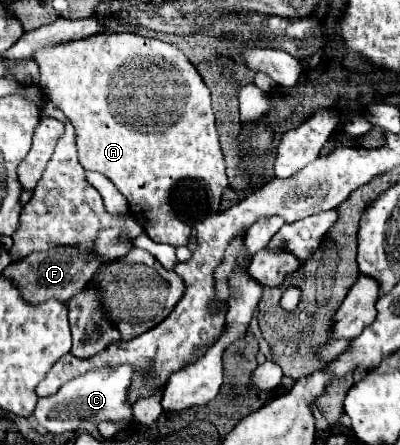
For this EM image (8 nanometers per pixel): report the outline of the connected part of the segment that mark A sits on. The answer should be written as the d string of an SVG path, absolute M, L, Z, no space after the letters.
M102 31L98 35L90 35L86 39L78 39L74 43L62 43L62 45L54 45L54 47L44 47L44 49L34 53L34 59L40 65L40 87L42 87L42 91L46 91L46 95L52 99L52 103L58 109L62 109L62 113L72 121L72 125L76 129L78 161L82 163L82 167L86 171L100 171L102 175L106 175L118 187L118 191L126 197L134 219L138 219L138 223L142 223L146 235L152 241L168 243L172 247L186 245L188 239L190 239L192 227L198 221L206 219L208 215L218 213L222 191L228 187L224 157L222 157L218 131L216 131L216 119L214 119L212 101L210 101L210 89L204 85L200 73L190 63L190 59L178 47L168 45L164 41L146 39L146 37L140 37L140 35L134 35L134 33L108 33L108 31L106 33Z

